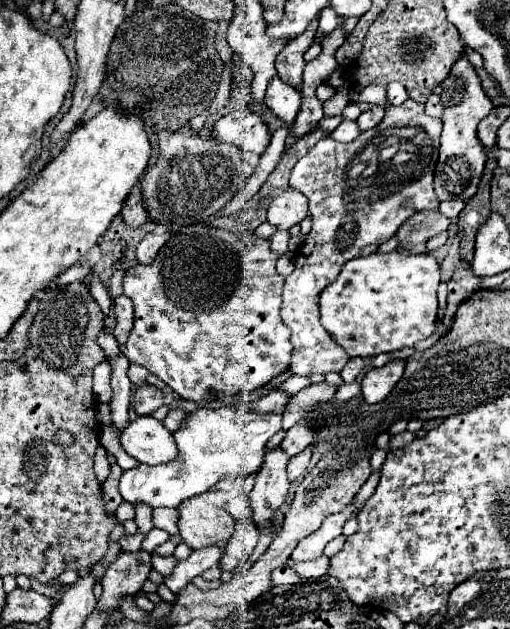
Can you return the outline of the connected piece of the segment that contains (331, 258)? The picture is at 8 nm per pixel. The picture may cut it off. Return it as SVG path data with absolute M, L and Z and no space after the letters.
M407 99L399 107L387 105L385 119L375 129L363 131L351 143L339 143L331 137L321 139L293 167L289 185L293 189L299 189L299 193L307 197L313 225L305 245L295 253L295 271L285 279L283 287L283 323L293 331L291 335L293 357L289 365L289 371L293 375L291 379L282 383L279 389L287 391L289 397L297 395L311 384L308 377L298 375L329 373L329 371L339 373L349 361L349 355L339 345L335 345L333 337L319 321L319 293L336 280L343 265L351 257L367 257L375 253L379 245L391 239L397 233L399 225L403 225L403 221L407 221L413 213L425 209L439 209L441 201L433 191L433 171L439 155L439 133L441 133L441 121L429 117L421 103Z

